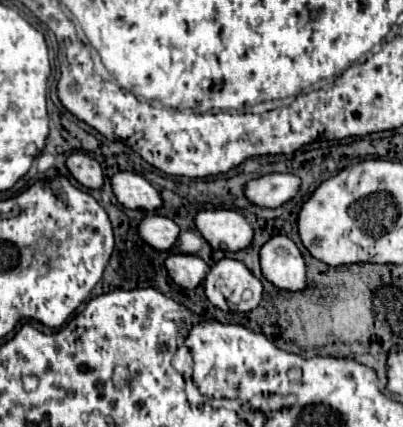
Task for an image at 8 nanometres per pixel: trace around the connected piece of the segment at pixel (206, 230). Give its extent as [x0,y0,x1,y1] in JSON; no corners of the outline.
[196,209,254,251]

